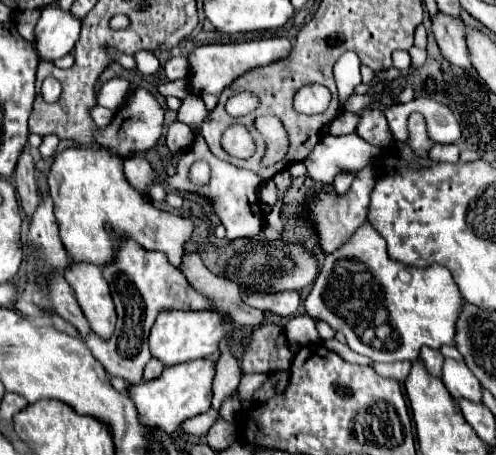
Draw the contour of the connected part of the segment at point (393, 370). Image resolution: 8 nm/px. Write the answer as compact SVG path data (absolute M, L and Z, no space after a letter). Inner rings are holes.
M395 362L395 364L373 364L373 368L385 376L385 378L393 378L397 382L405 382L409 376L413 362Z

